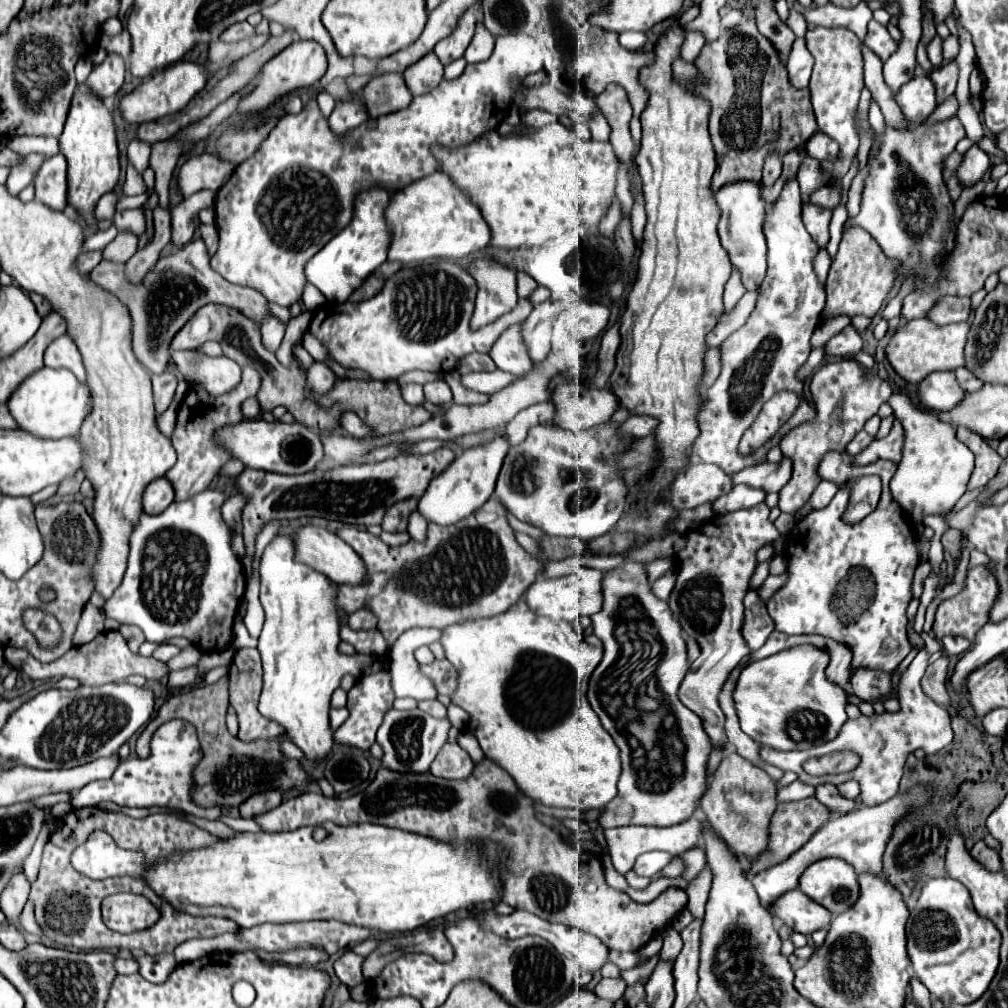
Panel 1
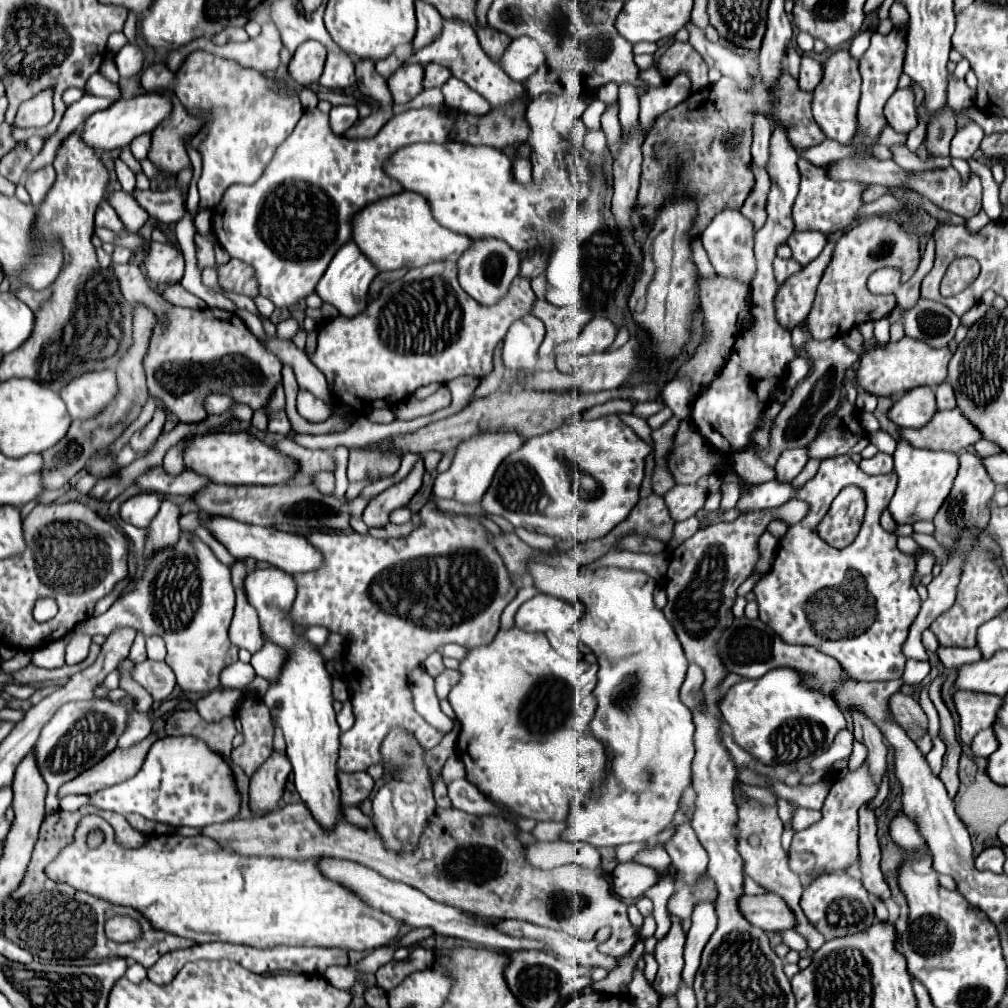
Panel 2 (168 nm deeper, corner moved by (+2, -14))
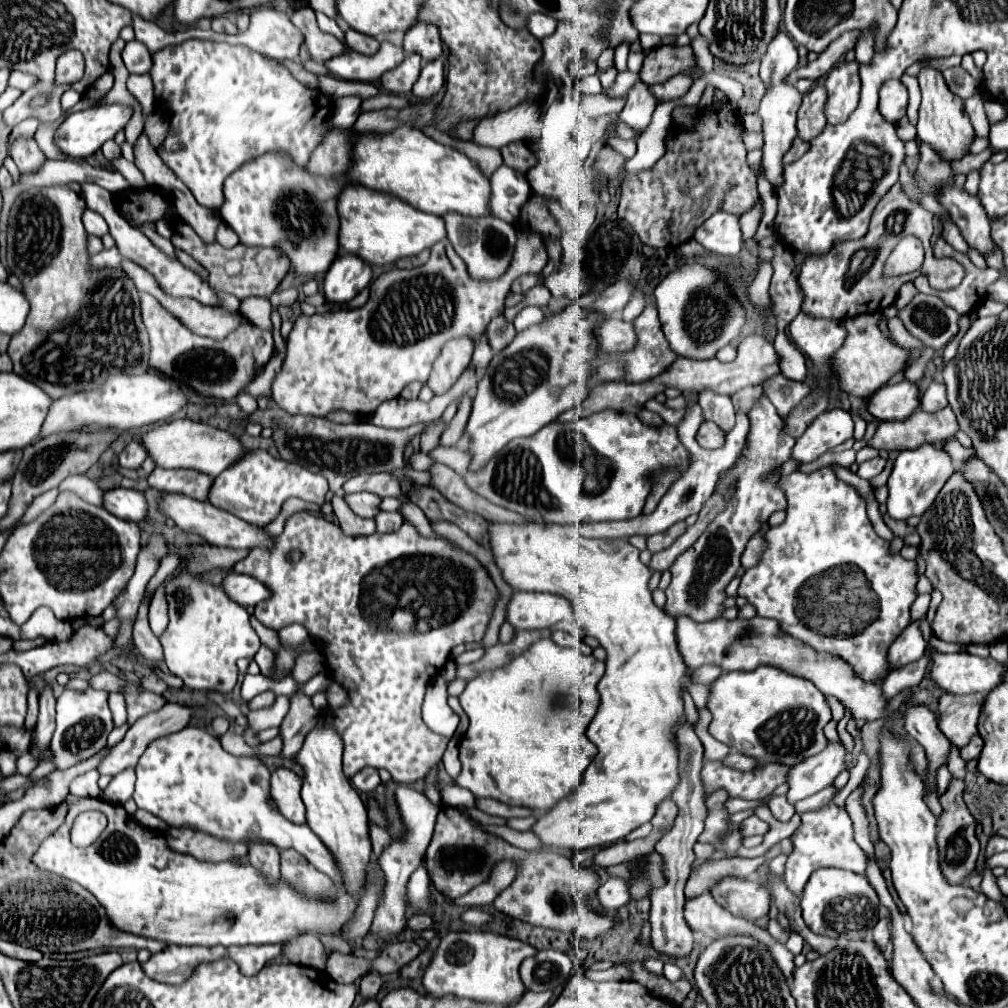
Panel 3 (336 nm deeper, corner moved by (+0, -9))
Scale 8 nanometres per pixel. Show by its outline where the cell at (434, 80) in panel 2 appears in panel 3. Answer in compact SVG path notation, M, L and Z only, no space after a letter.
M436 59L426 63L426 67L422 67L422 73L418 77L418 81L414 83L412 93L418 99L430 99L432 95L436 95L444 85L444 61Z

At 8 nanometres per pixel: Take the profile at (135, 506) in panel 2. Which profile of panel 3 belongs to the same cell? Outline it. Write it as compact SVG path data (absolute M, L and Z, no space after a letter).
M108 489L102 497L102 507L124 521L142 521L146 517L146 501L134 489Z

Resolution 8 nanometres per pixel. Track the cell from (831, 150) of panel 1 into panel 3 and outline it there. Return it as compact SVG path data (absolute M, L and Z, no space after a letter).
M956 175L954 185L944 187L938 199L950 213L952 221L958 225L960 235L966 239L966 243L982 257L988 257L994 249L998 249L990 237L990 219L986 217L986 211L980 205L978 197L964 193L964 181L964 175Z

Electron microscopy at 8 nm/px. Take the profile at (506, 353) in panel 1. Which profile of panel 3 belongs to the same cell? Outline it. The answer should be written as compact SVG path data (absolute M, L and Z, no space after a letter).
M524 307L516 317L514 317L514 327L516 331L524 331L526 327L540 323L544 319L544 313L540 307Z

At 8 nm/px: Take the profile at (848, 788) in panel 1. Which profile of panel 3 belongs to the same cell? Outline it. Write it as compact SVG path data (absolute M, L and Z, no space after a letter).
M830 803L822 809L802 813L802 825L794 833L794 851L786 861L784 881L786 881L786 887L794 895L800 895L810 875L816 869L838 867L838 869L848 869L854 873L866 873L866 861L868 861L866 851L862 851L862 847L854 841L852 819L848 817L846 809L840 809L834 803Z

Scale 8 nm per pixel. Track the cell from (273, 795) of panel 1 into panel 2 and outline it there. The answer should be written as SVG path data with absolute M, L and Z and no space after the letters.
M272 752L272 756L250 776L250 810L252 814L266 814L280 806L286 780L292 768L286 756Z

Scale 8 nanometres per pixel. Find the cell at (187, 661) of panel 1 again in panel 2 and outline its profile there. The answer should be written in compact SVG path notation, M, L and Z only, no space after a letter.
M146 660L142 664L136 664L132 674L134 674L134 680L138 680L152 694L154 702L166 700L176 686L174 672L166 662Z

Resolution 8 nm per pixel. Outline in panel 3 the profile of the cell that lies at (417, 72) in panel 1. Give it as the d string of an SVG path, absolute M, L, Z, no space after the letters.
M408 55L402 65L390 69L380 77L380 85L396 95L408 95L414 81L420 77L422 69L422 59L418 55Z

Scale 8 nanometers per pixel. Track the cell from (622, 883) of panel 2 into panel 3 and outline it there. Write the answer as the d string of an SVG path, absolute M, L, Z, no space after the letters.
M612 877L608 879L606 883L602 883L596 891L596 897L598 897L598 903L604 911L616 911L618 907L626 905L630 901L630 895L628 895L628 881L624 879L618 879L618 877Z

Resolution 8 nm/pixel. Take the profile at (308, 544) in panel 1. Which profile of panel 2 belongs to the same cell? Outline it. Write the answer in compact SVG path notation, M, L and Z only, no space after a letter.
M210 516L206 518L206 528L214 534L216 540L220 540L228 552L234 558L254 558L260 562L268 562L288 574L304 574L304 572L316 572L324 566L324 556L316 546L312 546L304 536L288 534L276 528L264 528L264 526L252 526L252 524L242 524L232 518L220 518L220 516Z

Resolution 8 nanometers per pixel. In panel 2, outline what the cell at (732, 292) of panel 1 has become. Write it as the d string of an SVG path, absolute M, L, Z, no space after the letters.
M700 238L694 239L692 248L692 257L698 268L699 274L706 278L713 278L715 276L715 270L707 257L708 255L705 249L703 249L704 247Z

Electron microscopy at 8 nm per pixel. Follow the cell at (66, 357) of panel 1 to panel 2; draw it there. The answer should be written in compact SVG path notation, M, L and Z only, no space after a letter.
M106 368L84 372L72 378L72 382L60 390L60 396L66 402L72 420L84 420L96 416L102 408L106 408L116 390L116 374Z

